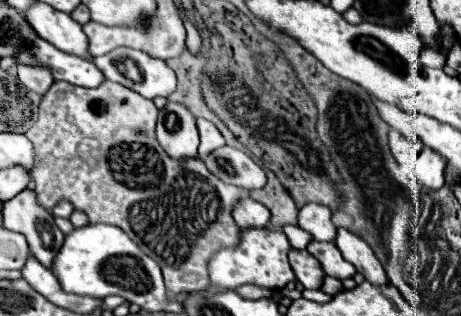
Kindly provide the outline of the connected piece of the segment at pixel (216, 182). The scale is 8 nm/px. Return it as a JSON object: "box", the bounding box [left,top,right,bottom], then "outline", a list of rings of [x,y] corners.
{"box":[26,80,248,294],"outline":[[[104,80],[98,88],[54,82],[54,86],[42,96],[36,124],[26,132],[26,138],[36,148],[36,168],[32,172],[36,200],[46,210],[52,210],[60,198],[64,198],[70,200],[76,210],[88,214],[92,224],[102,222],[122,228],[160,264],[168,292],[180,294],[206,290],[210,286],[208,258],[222,246],[236,246],[240,240],[240,228],[230,212],[234,202],[248,196],[248,192],[212,176],[200,158],[188,162],[174,162],[168,158],[154,134],[156,116],[158,108],[152,100],[146,100],[116,82]]]}

